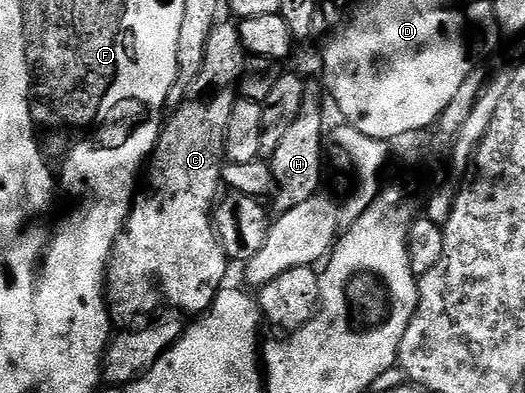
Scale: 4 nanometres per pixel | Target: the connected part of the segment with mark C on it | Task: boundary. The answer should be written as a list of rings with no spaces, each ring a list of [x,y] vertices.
[[[221,20],[210,31],[210,39],[206,39],[206,59],[202,63],[202,71],[188,88],[188,96],[183,103],[171,114],[172,118],[163,122],[160,140],[146,165],[148,178],[144,181],[144,190],[135,194],[132,211],[112,245],[106,274],[106,300],[113,322],[148,317],[158,312],[163,305],[169,305],[180,313],[203,315],[225,284],[224,276],[228,273],[230,258],[224,253],[220,238],[216,235],[213,213],[222,190],[226,123],[230,123],[230,111],[234,111],[240,78],[244,76],[246,64],[240,30],[231,20],[228,21]]]

